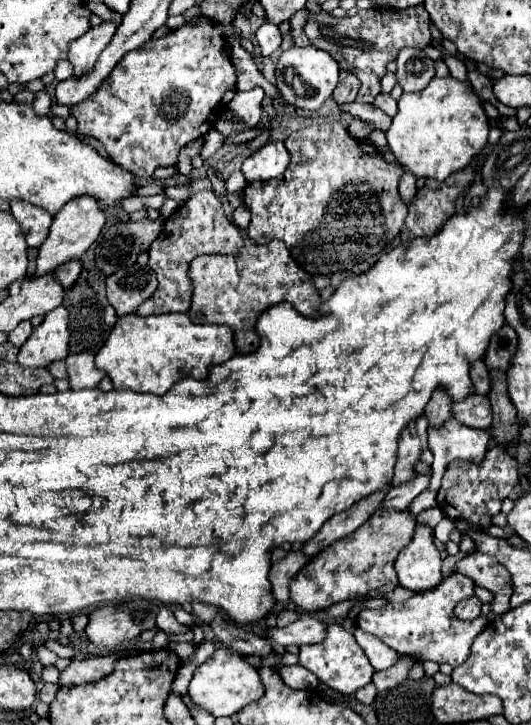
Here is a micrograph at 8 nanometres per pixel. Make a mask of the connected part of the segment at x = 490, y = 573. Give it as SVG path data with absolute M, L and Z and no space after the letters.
M472 552L470 556L456 562L454 572L470 576L478 586L494 592L492 612L488 614L488 620L502 616L510 608L508 600L512 594L512 586L506 578L506 570L502 570L502 566L498 566L498 562L494 562L494 558L490 558L488 554Z

